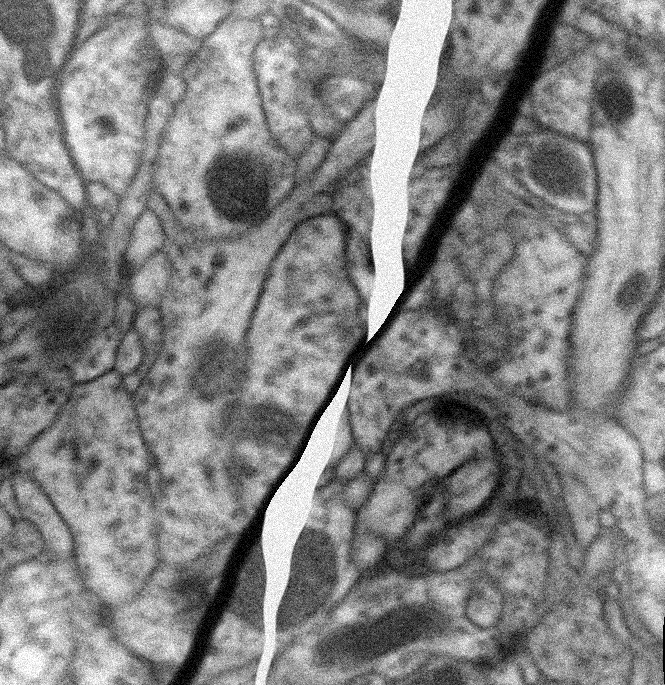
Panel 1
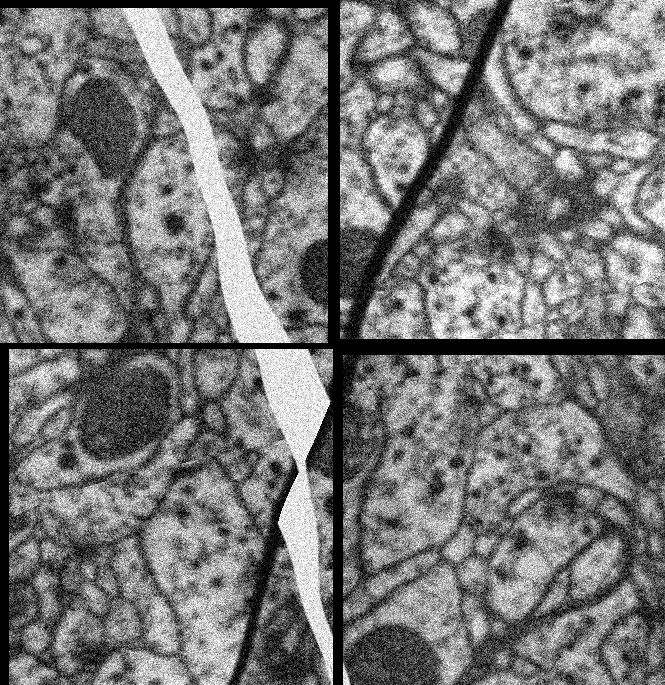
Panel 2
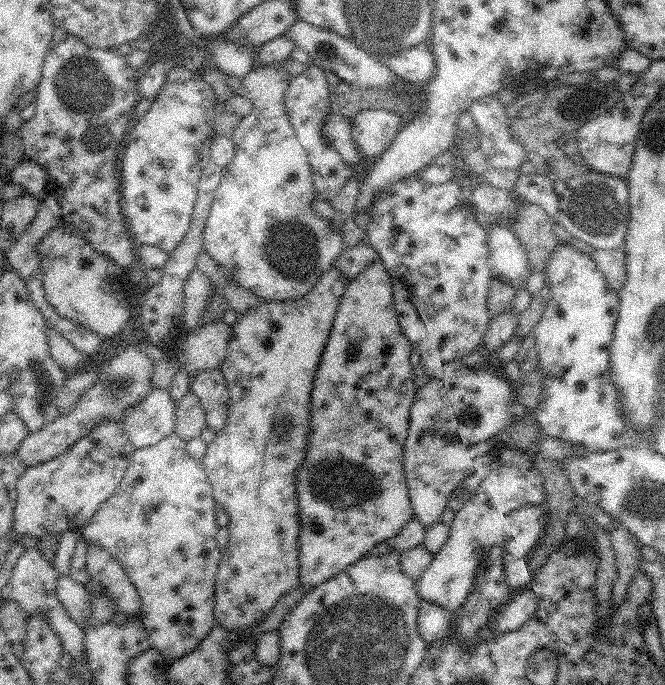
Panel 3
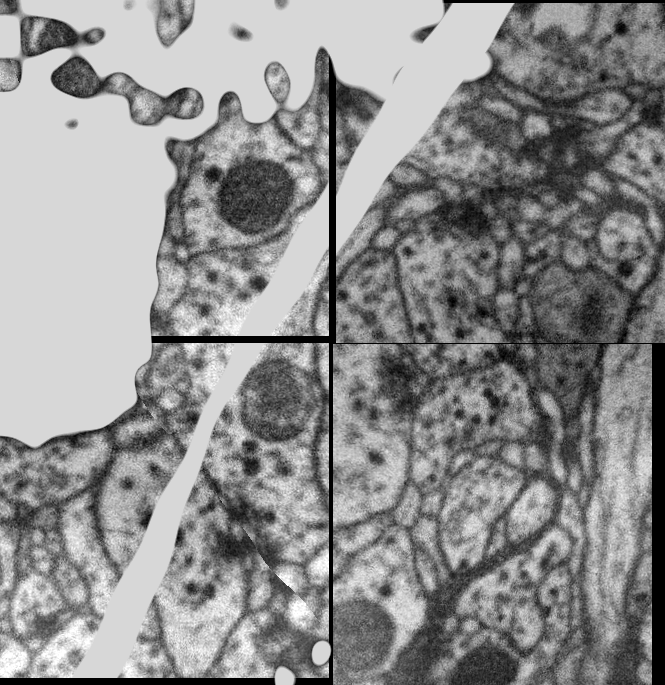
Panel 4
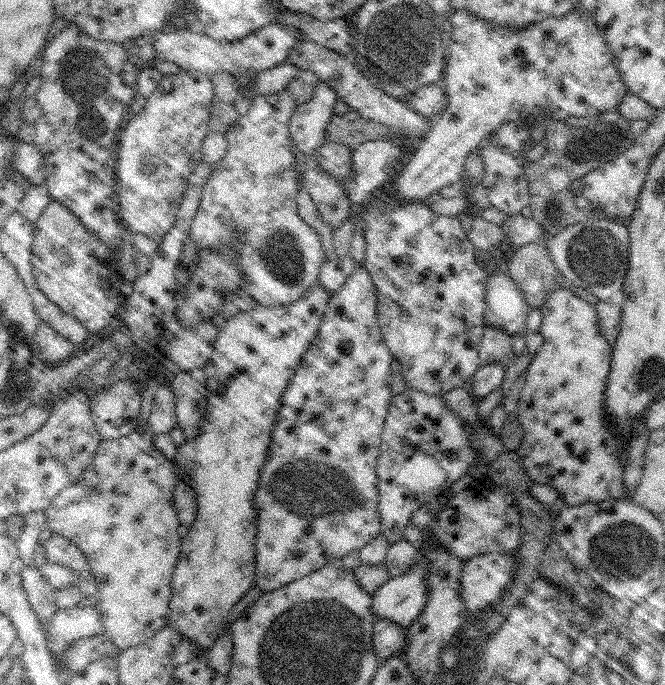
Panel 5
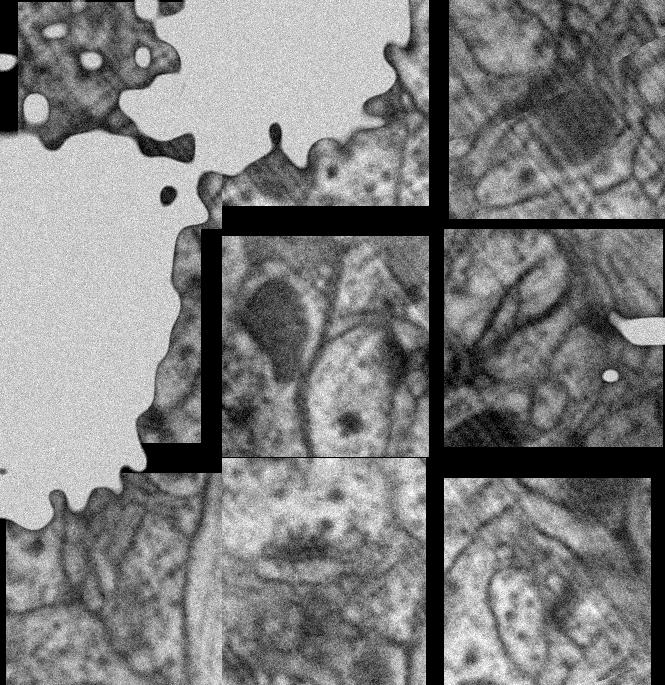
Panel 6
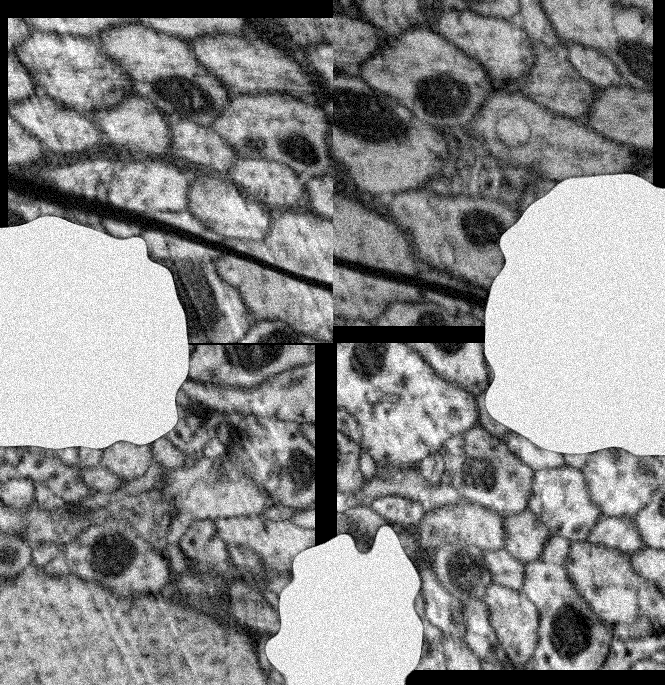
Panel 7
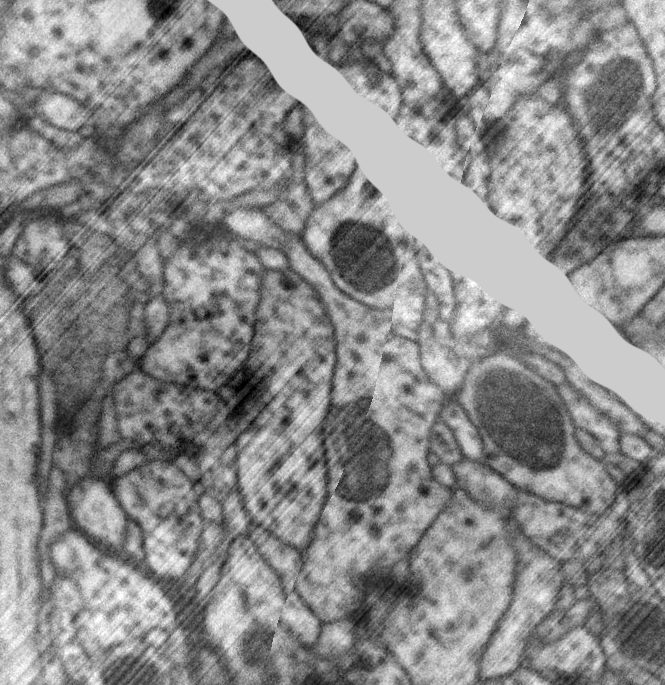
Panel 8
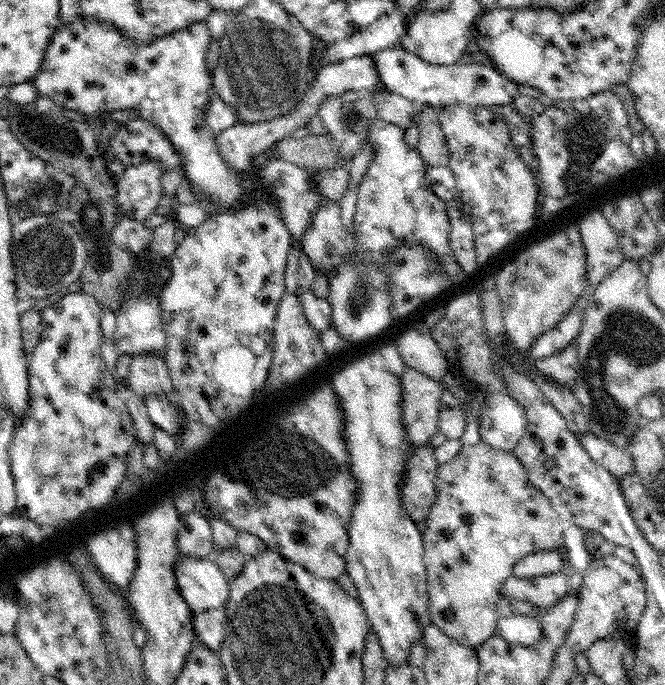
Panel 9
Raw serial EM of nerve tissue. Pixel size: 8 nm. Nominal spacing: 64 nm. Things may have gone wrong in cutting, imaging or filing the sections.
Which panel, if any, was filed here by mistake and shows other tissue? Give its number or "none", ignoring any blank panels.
7

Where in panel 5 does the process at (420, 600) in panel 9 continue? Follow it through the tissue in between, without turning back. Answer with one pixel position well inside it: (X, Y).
(258, 352)

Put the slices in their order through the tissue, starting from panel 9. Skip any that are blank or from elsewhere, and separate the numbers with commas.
9, 5, 3, 1, 6, 2, 4, 8

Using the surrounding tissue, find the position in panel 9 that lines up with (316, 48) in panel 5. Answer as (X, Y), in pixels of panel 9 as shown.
(339, 67)

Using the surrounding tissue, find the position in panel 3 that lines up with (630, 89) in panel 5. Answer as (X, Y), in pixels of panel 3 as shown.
(617, 39)

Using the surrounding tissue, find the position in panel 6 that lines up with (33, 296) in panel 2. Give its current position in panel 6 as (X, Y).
(461, 25)

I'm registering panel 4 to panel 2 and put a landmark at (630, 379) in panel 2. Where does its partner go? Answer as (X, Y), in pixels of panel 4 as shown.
(574, 336)

